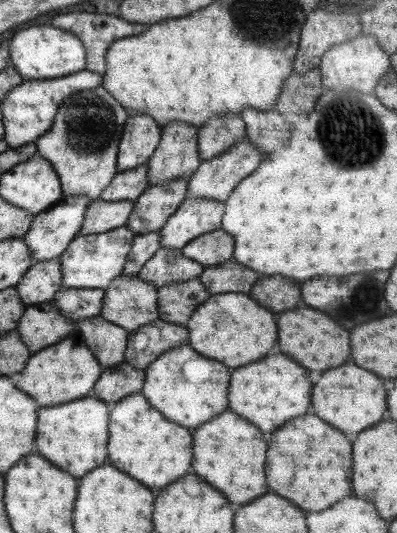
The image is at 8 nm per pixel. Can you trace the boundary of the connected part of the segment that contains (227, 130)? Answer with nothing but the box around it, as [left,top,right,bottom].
[197,114,245,161]

